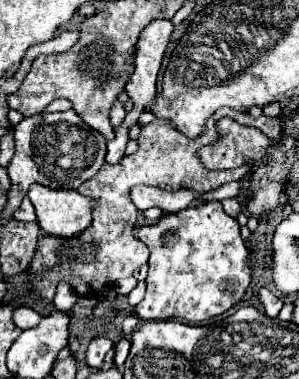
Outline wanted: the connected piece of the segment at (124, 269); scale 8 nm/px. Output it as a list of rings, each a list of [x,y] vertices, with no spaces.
[[[219,108],[209,120],[203,134],[197,138],[187,138],[183,132],[179,132],[169,120],[155,118],[147,126],[141,128],[139,134],[139,150],[131,156],[125,156],[119,164],[105,164],[89,182],[83,182],[77,189],[80,194],[91,197],[94,201],[93,222],[89,228],[85,228],[81,234],[73,238],[59,238],[49,236],[43,232],[35,256],[27,268],[27,280],[33,284],[31,298],[55,298],[57,284],[69,282],[73,292],[79,296],[99,296],[113,288],[119,280],[133,276],[133,272],[147,262],[149,248],[135,236],[135,226],[139,218],[139,210],[129,198],[129,192],[135,184],[143,182],[161,182],[165,190],[177,190],[179,186],[195,188],[195,190],[213,190],[225,182],[241,180],[249,168],[237,168],[237,170],[205,170],[201,162],[195,156],[195,150],[215,142],[215,122],[223,116],[229,116],[237,122],[243,122],[245,126],[255,126],[261,132],[265,132],[271,140],[277,140],[281,134],[281,124],[275,118],[259,116],[253,118],[249,112],[239,112],[233,108]]]

